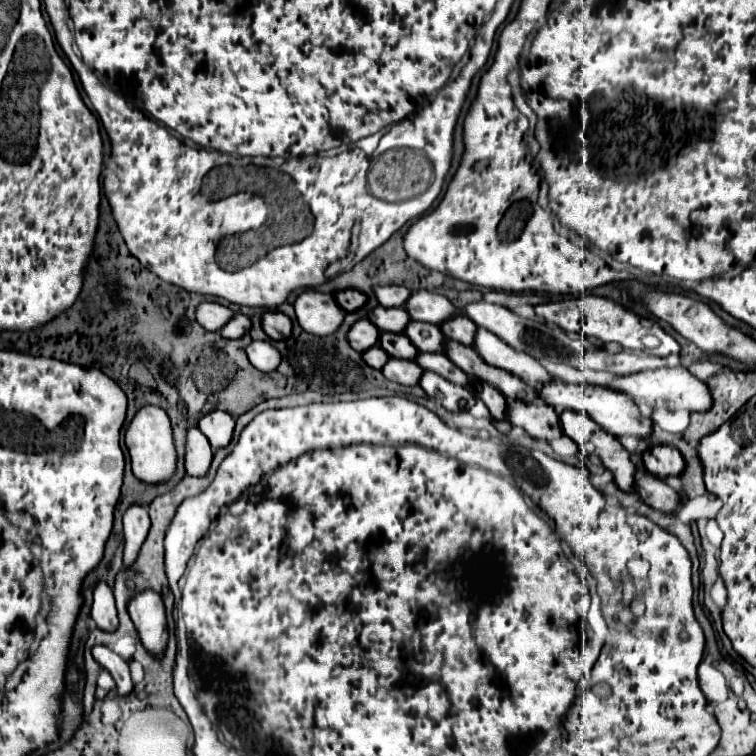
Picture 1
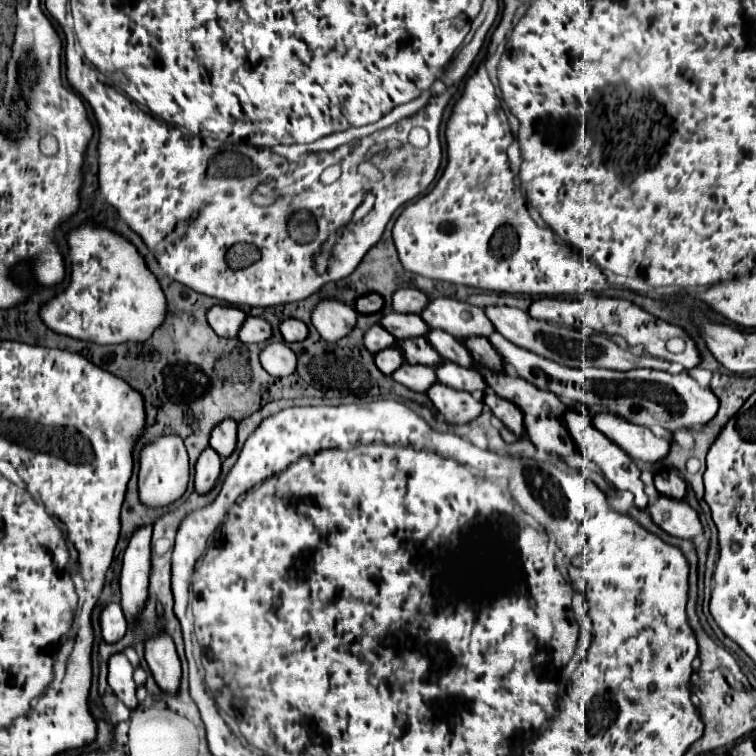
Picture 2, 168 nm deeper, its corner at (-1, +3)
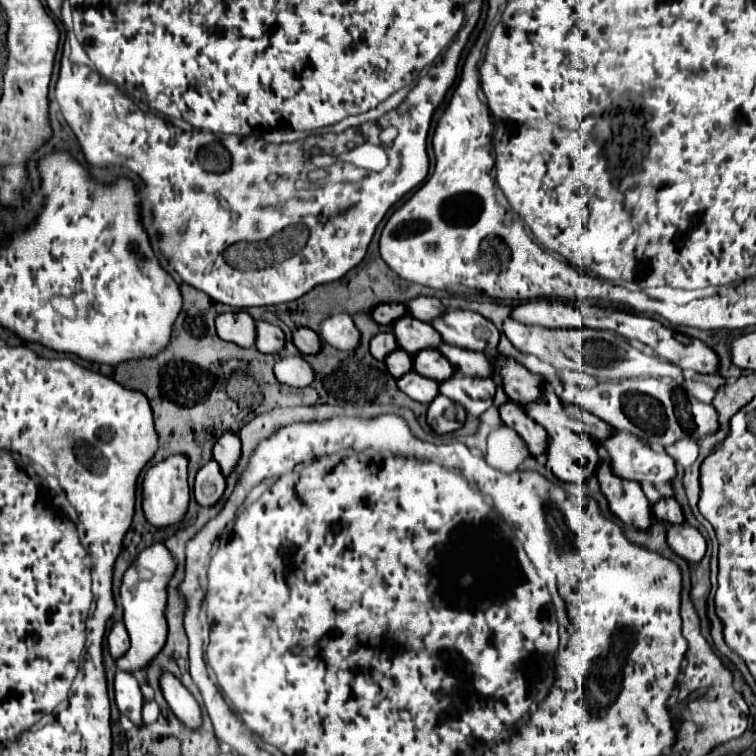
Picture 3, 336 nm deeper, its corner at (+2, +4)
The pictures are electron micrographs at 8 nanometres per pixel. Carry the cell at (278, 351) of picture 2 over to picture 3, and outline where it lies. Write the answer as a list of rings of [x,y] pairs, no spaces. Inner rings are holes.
[[[283,356],[275,360],[273,374],[279,382],[293,388],[303,388],[313,382],[313,368],[301,356]]]

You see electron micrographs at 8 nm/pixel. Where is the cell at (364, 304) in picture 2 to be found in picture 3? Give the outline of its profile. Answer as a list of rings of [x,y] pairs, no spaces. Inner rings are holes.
[[[379,304],[371,310],[371,318],[377,324],[391,324],[401,316],[405,316],[405,306],[403,304]]]

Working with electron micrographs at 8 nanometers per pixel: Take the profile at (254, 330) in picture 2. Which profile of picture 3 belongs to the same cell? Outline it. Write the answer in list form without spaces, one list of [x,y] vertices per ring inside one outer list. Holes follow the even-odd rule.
[[[257,322],[257,338],[255,338],[255,348],[267,354],[275,354],[283,348],[285,344],[285,334],[279,326],[273,326],[269,322]]]

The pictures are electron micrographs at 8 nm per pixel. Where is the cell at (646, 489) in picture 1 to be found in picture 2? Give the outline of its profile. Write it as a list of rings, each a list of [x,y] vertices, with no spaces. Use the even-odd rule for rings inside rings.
[[[658,497],[654,505],[648,505],[648,513],[652,515],[652,521],[672,537],[692,541],[704,533],[698,513],[686,501]]]

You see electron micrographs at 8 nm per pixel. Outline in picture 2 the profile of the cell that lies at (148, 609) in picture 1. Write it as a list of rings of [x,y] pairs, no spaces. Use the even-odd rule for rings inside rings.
[[[160,631],[156,637],[146,641],[146,661],[158,687],[170,695],[176,695],[180,689],[182,669],[170,635]]]

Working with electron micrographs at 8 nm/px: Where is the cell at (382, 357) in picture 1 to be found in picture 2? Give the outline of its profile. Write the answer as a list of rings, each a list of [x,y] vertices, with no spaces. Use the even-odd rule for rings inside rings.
[[[390,347],[376,355],[376,365],[380,371],[384,371],[384,375],[392,375],[402,363],[404,363],[404,355],[400,355],[398,347]]]

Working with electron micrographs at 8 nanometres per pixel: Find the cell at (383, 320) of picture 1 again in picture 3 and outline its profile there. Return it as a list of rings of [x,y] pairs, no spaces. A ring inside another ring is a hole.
[[[409,314],[395,320],[391,326],[393,326],[393,334],[397,338],[399,348],[409,352],[411,356],[417,354],[417,350],[423,350],[425,346],[437,348],[441,344],[441,336],[433,330],[431,324],[411,318]]]

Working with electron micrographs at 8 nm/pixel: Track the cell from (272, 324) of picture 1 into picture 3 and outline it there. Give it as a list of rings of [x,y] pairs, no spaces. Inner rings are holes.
[[[297,328],[293,332],[293,344],[303,354],[315,354],[317,346],[319,346],[319,336],[311,328]]]

